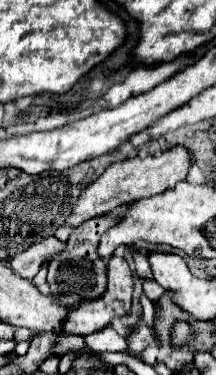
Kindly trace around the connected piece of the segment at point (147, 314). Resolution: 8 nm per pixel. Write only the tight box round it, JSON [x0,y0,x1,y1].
[141,293,154,326]

